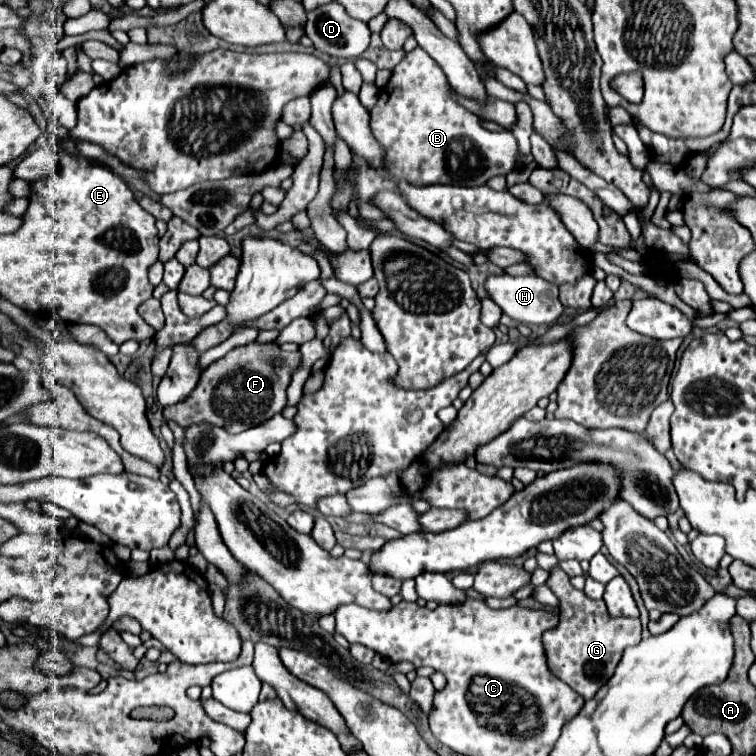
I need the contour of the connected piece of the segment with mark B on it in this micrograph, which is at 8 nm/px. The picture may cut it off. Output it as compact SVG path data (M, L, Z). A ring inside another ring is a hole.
M416 48L414 52L406 54L402 62L392 70L390 82L382 88L386 92L380 94L376 106L370 110L370 128L372 136L378 140L378 144L384 150L384 164L382 168L370 166L362 156L352 154L352 164L350 168L342 174L342 180L334 182L336 192L332 196L332 214L348 212L348 204L352 202L354 194L358 198L358 204L372 202L372 196L376 192L398 192L398 182L404 180L408 184L416 186L430 186L430 184L454 184L454 186L480 186L486 184L488 178L496 174L508 174L516 168L516 164L530 164L532 156L522 156L518 152L516 140L510 132L488 132L480 126L478 116L468 112L462 104L456 104L452 100L452 88L440 70L440 66L422 50Z

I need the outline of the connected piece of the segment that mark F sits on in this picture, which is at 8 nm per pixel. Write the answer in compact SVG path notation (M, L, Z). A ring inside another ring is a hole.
M250 342L246 346L238 346L202 372L200 384L196 384L188 400L162 408L162 414L166 420L172 420L182 428L196 422L210 422L228 430L230 434L238 434L256 424L262 424L264 420L270 420L274 414L278 414L286 406L286 388L292 380L292 374L300 368L300 362L302 362L300 352L284 352L276 342L270 342L270 344ZM272 360L284 360L284 364L276 368ZM226 384L228 388L230 386L234 388L232 392L234 392L234 398L238 400L234 406L232 406L234 400L230 400L230 394L224 392Z

